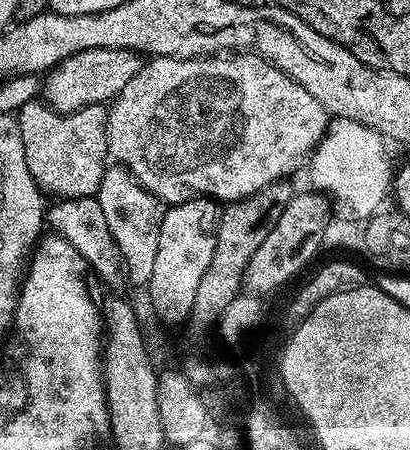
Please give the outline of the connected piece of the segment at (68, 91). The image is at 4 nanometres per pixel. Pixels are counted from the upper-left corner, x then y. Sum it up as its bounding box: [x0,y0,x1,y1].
[41,47,143,113]

